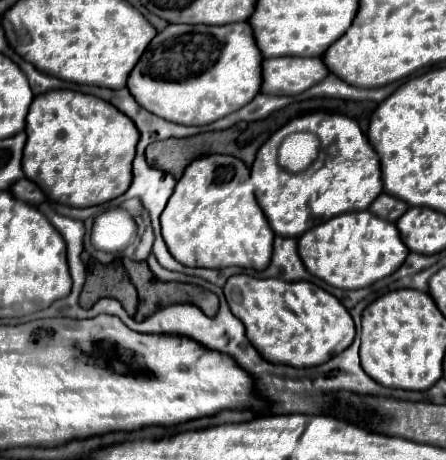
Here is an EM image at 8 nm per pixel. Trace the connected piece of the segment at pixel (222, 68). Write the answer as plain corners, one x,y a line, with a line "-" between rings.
247,21
243,23
231,23
231,25
221,25
221,27
213,27
213,25
167,25
163,31
159,31
153,41
147,45
145,53
139,57
137,65
133,67
133,73
129,73
129,81
127,81
127,89
129,93
133,93
133,97
137,97
137,101
141,101
141,105
145,105
145,109
149,109
153,115
157,117
165,117
165,121
177,121
179,125
209,125
237,109
241,109
243,105
247,105
257,93
259,93
259,85
261,85
261,53
253,41
253,31
249,27

